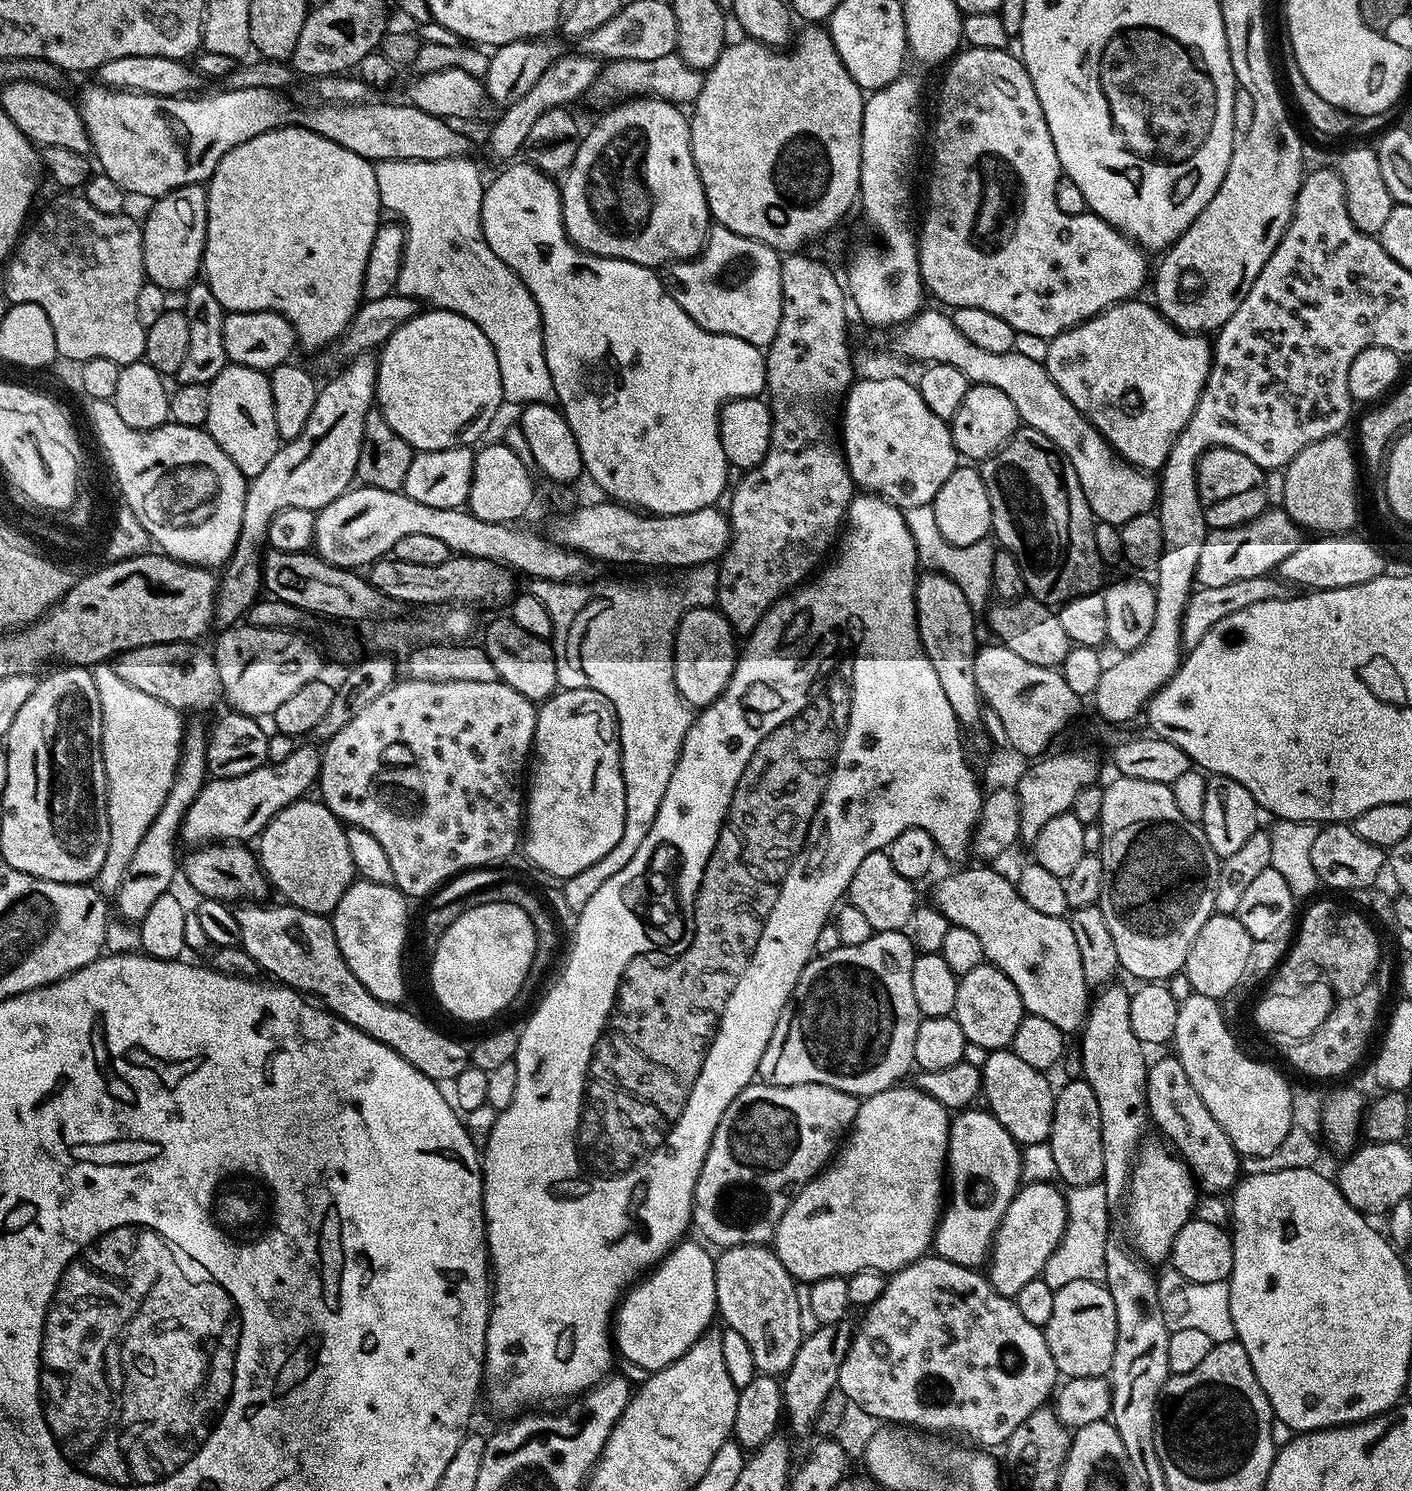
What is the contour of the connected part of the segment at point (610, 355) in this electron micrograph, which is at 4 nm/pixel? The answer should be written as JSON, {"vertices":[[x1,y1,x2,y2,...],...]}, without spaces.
{"vertices":[[527,162,507,165,505,172,497,174,493,180,487,181,484,197,482,198,482,230,490,250,518,274,520,281,527,286,534,302,540,311,540,321,544,324,544,357,546,366,550,370,550,378,554,382,556,391,555,403,564,413,570,430,574,430,574,439,578,442,578,450,582,450,582,462,587,479,592,479,609,501,625,505,633,510,654,516,670,516,672,514,690,514,690,510,702,510,713,507,716,499,729,487,728,472,730,465,726,453,722,450,720,437,720,409,729,400,738,398,759,397,766,388,765,353,750,342,742,338,734,338,726,334,718,334,698,326,682,306,678,306,671,291,656,277,653,269,635,264,629,260,616,260,613,256,595,256,583,252,573,244,572,239,564,229,564,215,560,205,560,188,551,175,540,172]]}

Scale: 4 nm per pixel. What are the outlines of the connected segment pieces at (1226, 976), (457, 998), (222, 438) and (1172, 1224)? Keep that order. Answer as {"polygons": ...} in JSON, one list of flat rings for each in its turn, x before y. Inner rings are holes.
{"polygons":[[[1213,914,1198,930,1198,938,1194,938,1182,969,1193,992,1217,1002,1231,994,1244,973,1252,944,1252,936,1235,914]],[[503,900,466,910,435,944,432,992,437,1002,456,1020,488,1020,526,984,536,953,536,931,523,906]],[[229,363,228,367,222,370,222,374,218,374,218,378,212,380,208,389,210,390,210,414,206,430,214,438,214,442,218,442,222,450,226,450,230,462,234,462,238,470,242,470,244,477,251,478,262,474,262,469,270,466,270,458,278,454,282,443,278,426,274,426,274,398,270,398,270,382,267,375,241,364]],[[1141,1143,1132,1166,1132,1176,1128,1180,1127,1239,1141,1260,1156,1266,1159,1260,1167,1261,1171,1257,1178,1230,1193,1219,1192,1207,1196,1204,1198,1185,1188,1165,1173,1155,1163,1143,1148,1143]]]}

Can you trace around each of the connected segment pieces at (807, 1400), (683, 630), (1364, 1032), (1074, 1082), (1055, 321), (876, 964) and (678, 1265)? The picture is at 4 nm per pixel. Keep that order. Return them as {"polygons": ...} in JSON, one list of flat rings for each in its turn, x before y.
{"polygons":[[[847,1321,838,1323,828,1323,819,1325,814,1328,814,1332,807,1333,801,1341,799,1350,795,1355,794,1362,785,1373,782,1387,784,1390,784,1406,786,1422,790,1424,791,1430,796,1434,806,1434,810,1430,813,1431,816,1423,816,1417,819,1416,822,1402,833,1391,840,1378,840,1368,845,1360,846,1354,849,1352,849,1347,852,1345,854,1330,852,1326,847,1325]],[[715,607,689,608,680,619,676,631,674,678,681,698,693,709,707,708,726,690,738,659,736,639,732,624]],[[1379,983,1362,986,1358,994,1341,996,1326,1014,1326,1022,1301,1040,1291,1041,1284,1056,1304,1076,1313,1076,1316,1080,1328,1080,1331,1076,1344,1076,1364,1056,1368,1048,1368,1039,1376,1028,1376,1019,1380,1016]],[[1072,1078,1064,1089,1056,1092,1054,1102,1054,1122,1047,1143,1054,1154,1056,1176,1064,1179,1069,1189,1090,1186,1103,1181,1102,1162,1102,1114,1098,1114,1098,1098,1090,1090,1088,1081]],[[965,47,952,57,943,69,944,81,940,84,940,97,936,100,936,145,932,148,932,177,928,180,928,209,924,212,924,225,918,228,918,251,920,253,920,278,925,289,932,292,948,304,949,309,962,306,974,306,978,310,990,310,990,314,1002,318,1002,322,1010,322,1016,332,1038,334,1051,338,1073,328,1083,320,1097,316,1112,304,1120,304,1123,300,1131,300,1136,292,1145,284,1150,276,1150,264,1145,249,1135,240,1128,239,1123,232,1110,226,1101,216,1091,211,1077,216,1062,214,1058,210,1058,202,1054,198,1055,184,1060,181,1062,169,1060,159,1054,150,1054,138,1050,138,1050,126,1046,126,1046,114,1042,114,1042,106,1038,102,1038,94,1034,90,1034,82,1026,70,1023,59,1008,50,982,50]],[[907,931,898,932,873,932,866,942,858,946,845,944,838,950,830,950,830,954,821,956,813,955,808,961,798,982,794,986,792,996,786,1002,778,1022,774,1026,774,1034,770,1034,770,1042,760,1059,758,1069,759,1083,769,1084,770,1086,802,1086,803,1084,821,1084,822,1086,834,1086,834,1090,842,1090,846,1094,863,1098,873,1096,887,1088,895,1088,901,1083,900,1080,908,1071,913,1071,916,1059,914,1058,914,1038,918,1034,918,1026,922,1019,918,1010,918,1002,914,1002,914,982,912,981,912,971,918,953,916,945,912,942,912,937]],[[691,1238,685,1239,683,1242,676,1245,655,1268,651,1269,643,1278,637,1279,636,1283,624,1293,615,1313,614,1313,614,1348,617,1353,620,1352,632,1364,637,1364,640,1368,645,1368,645,1373,651,1374,660,1371,660,1369,670,1366,676,1361,677,1356,686,1354,686,1350,690,1350,690,1346,694,1346,694,1342,699,1336,703,1336,709,1331,708,1324,717,1315,716,1310,716,1287,714,1286,714,1270,716,1269,716,1261,713,1253,708,1253,709,1249,703,1243,695,1244]]]}

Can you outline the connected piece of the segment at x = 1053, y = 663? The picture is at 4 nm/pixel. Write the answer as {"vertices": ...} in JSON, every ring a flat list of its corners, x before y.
{"vertices":[[1031,598,994,604,987,609,988,624,999,643,1014,650,1014,654,1026,658,1026,662,1034,662,1034,666,1059,669,1063,665,1070,641,1066,638,1066,630,1062,630,1062,622,1058,622,1056,612,1049,605]]}

